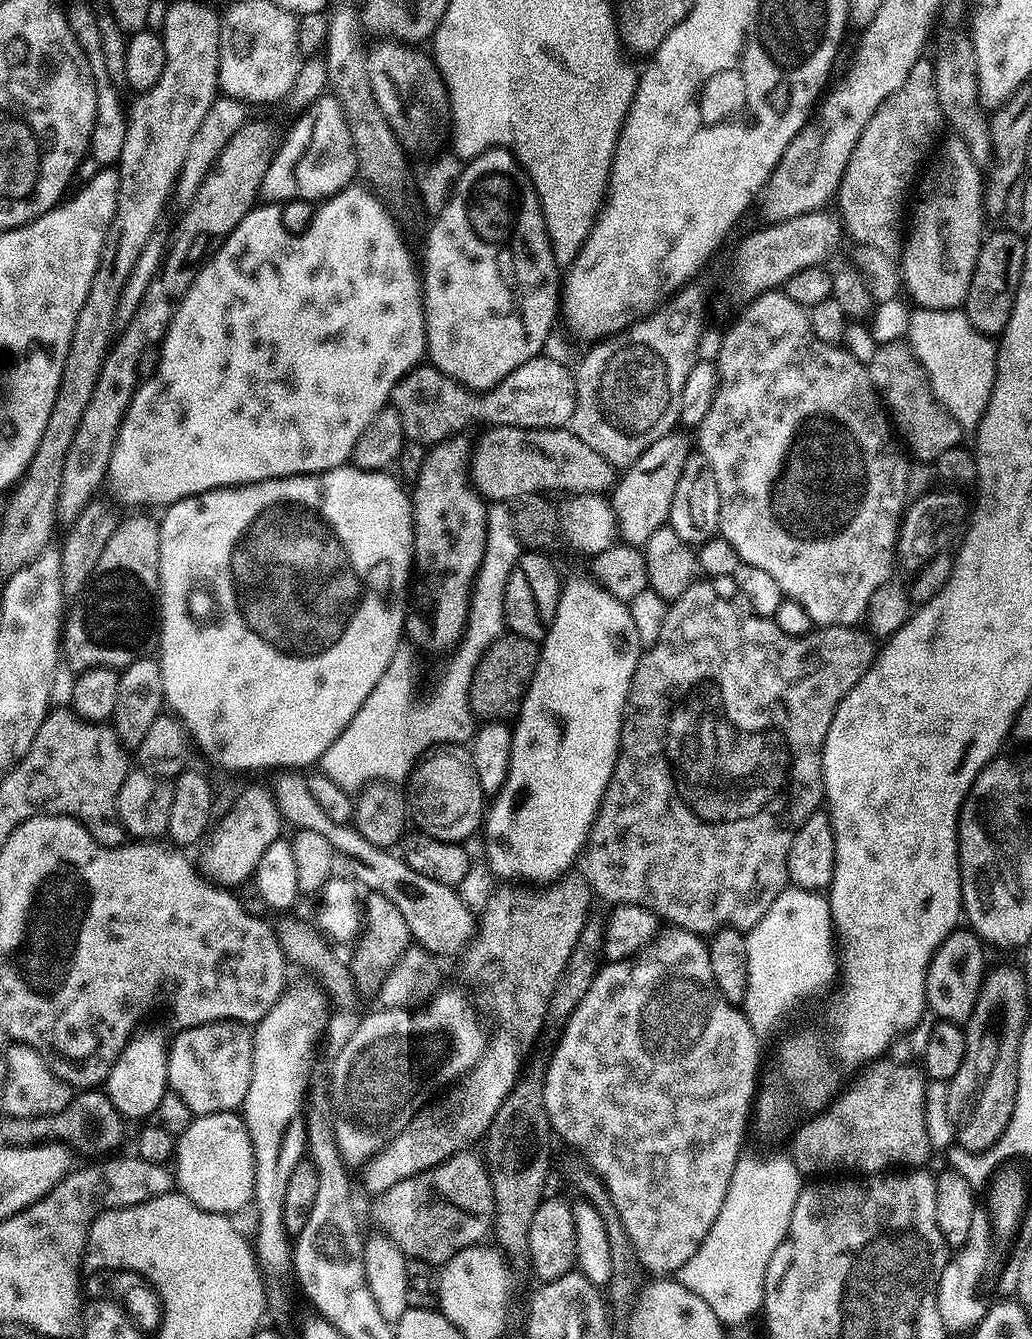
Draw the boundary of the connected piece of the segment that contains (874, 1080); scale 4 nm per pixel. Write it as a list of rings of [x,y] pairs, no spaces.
[[[880,1058],[861,1072],[840,1100],[829,1103],[804,1126],[803,1132],[793,1137],[790,1159],[802,1174],[832,1174],[840,1167],[853,1168],[856,1174],[884,1174],[899,1169],[899,1164],[901,1169],[916,1170],[927,1165],[928,1155],[933,1155],[924,1117],[926,1080],[921,1069]]]

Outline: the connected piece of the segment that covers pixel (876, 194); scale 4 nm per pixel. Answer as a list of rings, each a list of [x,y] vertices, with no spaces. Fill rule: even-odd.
[[[922,58],[914,62],[906,82],[874,110],[854,146],[838,189],[839,215],[847,231],[849,228],[861,236],[861,241],[880,246],[899,230],[900,219],[906,216],[904,203],[908,200],[908,191],[911,188],[913,191],[914,181],[925,163],[924,155],[933,151],[932,139],[939,134],[944,119],[946,113],[938,102],[933,61]]]

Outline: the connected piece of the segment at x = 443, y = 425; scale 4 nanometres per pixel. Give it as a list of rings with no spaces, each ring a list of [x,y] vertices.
[[[420,364],[405,373],[392,388],[391,405],[399,411],[403,420],[405,437],[415,443],[437,444],[452,432],[464,430],[464,426],[471,420],[474,412],[473,396],[466,388],[458,385],[451,376],[441,372],[439,367],[432,364]]]

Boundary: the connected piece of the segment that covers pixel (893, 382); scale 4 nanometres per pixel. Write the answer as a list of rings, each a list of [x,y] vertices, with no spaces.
[[[881,343],[867,361],[867,366],[870,378],[878,382],[882,399],[907,451],[913,457],[916,455],[917,461],[934,462],[939,456],[946,454],[946,450],[961,447],[963,440],[960,439],[965,439],[966,436],[962,426],[958,426],[956,419],[936,399],[928,373],[907,343]]]

